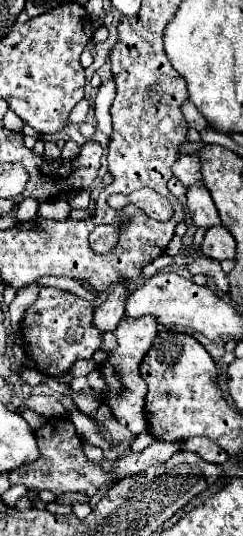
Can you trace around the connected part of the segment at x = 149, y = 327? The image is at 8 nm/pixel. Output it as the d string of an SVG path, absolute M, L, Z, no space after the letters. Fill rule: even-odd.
M124 317L120 321L120 325L116 327L114 335L118 339L118 347L114 349L114 353L100 367L104 379L106 379L108 387L110 387L110 393L104 397L104 403L108 403L112 407L116 419L122 425L126 425L134 435L140 435L142 431L146 431L144 395L148 393L148 385L140 377L140 361L144 359L144 355L152 347L152 341L158 335L158 325L156 325L154 317L140 317L136 321L132 321L130 317Z

